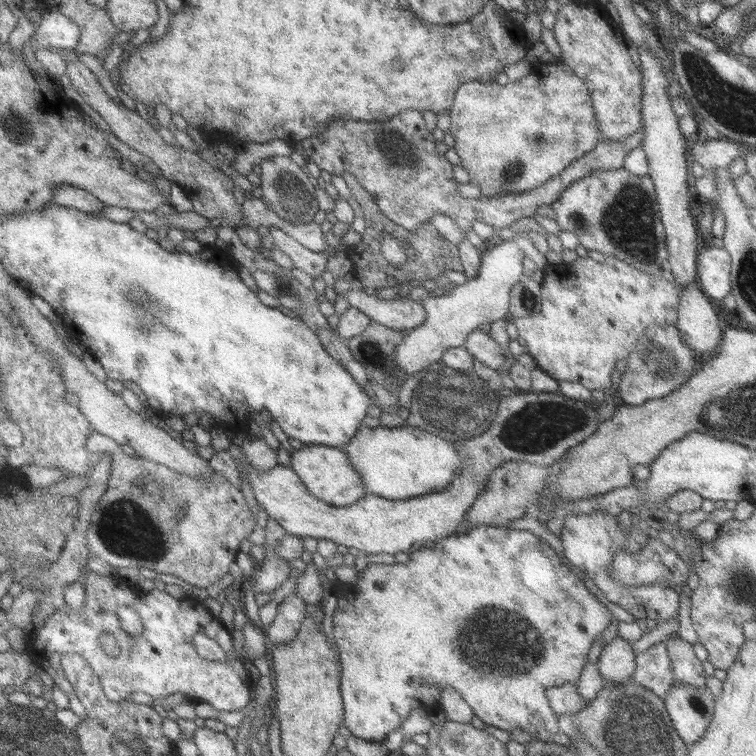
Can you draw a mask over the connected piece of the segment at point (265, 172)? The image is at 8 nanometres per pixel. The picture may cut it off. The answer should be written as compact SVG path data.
M272 156L263 160L260 167L261 199L268 209L287 222L311 222L318 205L315 204L316 196L313 196L313 186L307 182L307 176L305 172L301 172L301 166L297 166L297 163L293 162L289 156Z

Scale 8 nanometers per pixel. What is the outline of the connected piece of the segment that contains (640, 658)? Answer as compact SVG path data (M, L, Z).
M663 641L648 645L634 656L635 669L630 680L661 700L674 686L672 669Z

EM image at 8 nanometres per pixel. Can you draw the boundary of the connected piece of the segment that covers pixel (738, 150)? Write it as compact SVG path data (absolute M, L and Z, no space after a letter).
M722 138L707 139L701 143L697 140L689 146L689 156L693 162L700 164L706 172L715 169L728 168L730 162L736 157L745 157L749 147L735 142L727 142Z

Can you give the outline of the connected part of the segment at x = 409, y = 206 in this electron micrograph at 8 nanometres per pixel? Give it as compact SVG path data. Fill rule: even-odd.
M405 110L391 120L371 124L339 120L305 142L306 156L327 174L355 176L357 184L393 224L413 231L435 214L443 214L453 219L464 235L471 230L474 220L483 221L497 232L501 228L510 228L510 224L521 217L531 218L539 207L551 205L565 188L589 172L621 168L625 154L639 147L642 140L642 130L639 129L620 142L598 141L593 149L572 160L559 174L537 188L493 199L471 200L462 198L456 190L459 182L453 178L452 165L434 148L432 134L425 127L421 114L415 110Z

